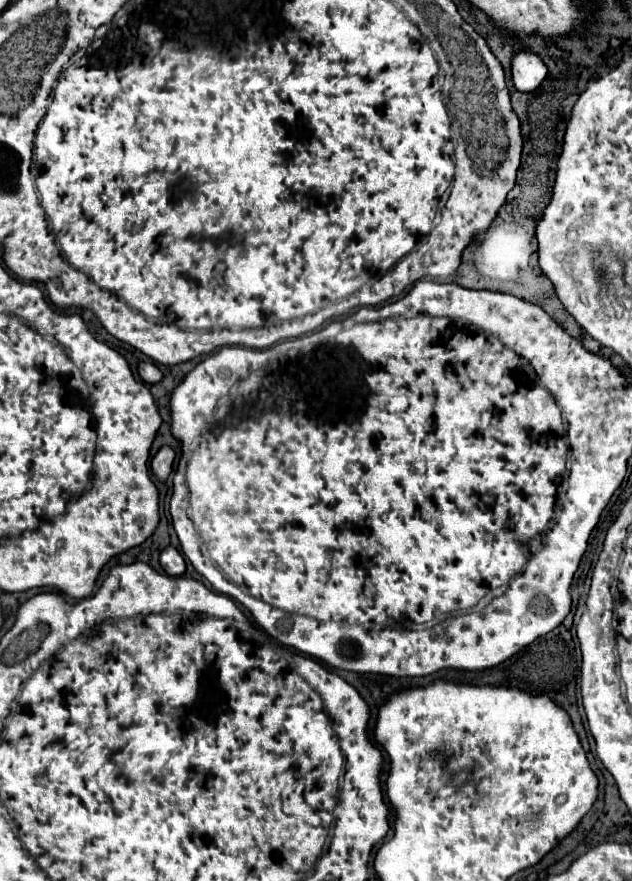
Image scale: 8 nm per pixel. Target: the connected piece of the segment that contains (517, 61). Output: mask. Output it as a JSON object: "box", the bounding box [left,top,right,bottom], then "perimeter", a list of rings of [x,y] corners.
{"box":[511,52,549,94],"perimeter":[[[519,52],[511,64],[513,64],[511,68],[513,84],[519,92],[525,92],[525,94],[537,92],[549,76],[549,70],[541,62],[541,58],[529,52]]]}

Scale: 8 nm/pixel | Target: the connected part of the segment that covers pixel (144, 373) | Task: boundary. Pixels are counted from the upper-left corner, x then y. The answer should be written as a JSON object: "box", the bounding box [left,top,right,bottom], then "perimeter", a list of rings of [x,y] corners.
{"box":[139,362,163,384],"perimeter":[[[141,362],[139,364],[139,376],[145,384],[155,384],[163,380],[163,372],[153,362]]]}

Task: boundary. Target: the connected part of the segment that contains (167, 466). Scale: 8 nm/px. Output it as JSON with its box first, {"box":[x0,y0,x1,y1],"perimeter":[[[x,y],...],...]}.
{"box":[151,446,175,480],"perimeter":[[[161,446],[161,450],[153,456],[151,460],[151,468],[153,468],[153,474],[159,478],[159,480],[167,480],[167,476],[171,474],[173,470],[173,460],[175,460],[175,450],[171,446]]]}

